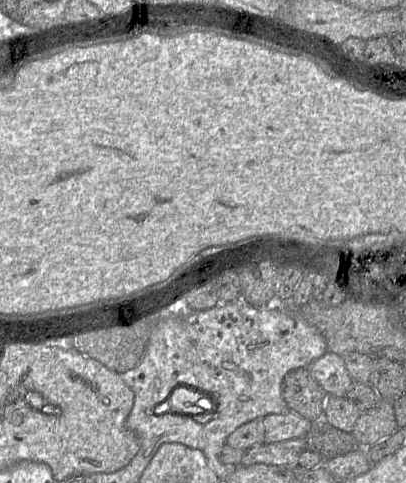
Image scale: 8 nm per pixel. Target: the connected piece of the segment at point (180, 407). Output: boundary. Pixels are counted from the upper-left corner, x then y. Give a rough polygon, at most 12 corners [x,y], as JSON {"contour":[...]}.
{"contour":[[175,388],[169,411],[197,416],[214,410],[211,396]]}

